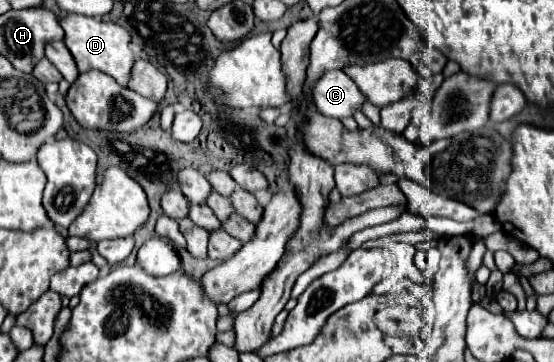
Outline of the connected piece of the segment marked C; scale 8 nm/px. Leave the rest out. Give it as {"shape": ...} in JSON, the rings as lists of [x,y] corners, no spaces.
{"shape":[[[342,70],[326,72],[312,86],[312,98],[320,114],[338,120],[354,116],[354,112],[362,110],[366,102],[364,94],[360,94],[360,88]]]}

